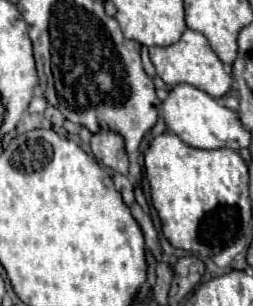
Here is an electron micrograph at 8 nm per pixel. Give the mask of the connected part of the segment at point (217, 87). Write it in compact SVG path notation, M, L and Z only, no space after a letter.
M185 29L177 43L167 45L167 47L149 47L149 57L157 69L157 75L171 87L175 87L179 83L187 83L187 85L193 85L193 87L205 91L207 95L211 95L215 99L227 95L231 89L233 81L231 81L229 73L225 71L225 65L213 53L205 35L199 31Z

